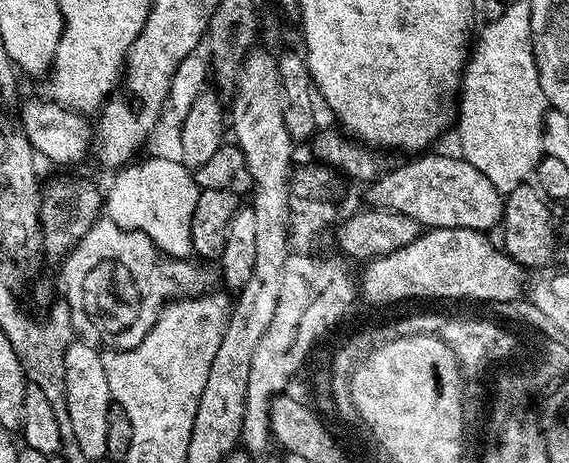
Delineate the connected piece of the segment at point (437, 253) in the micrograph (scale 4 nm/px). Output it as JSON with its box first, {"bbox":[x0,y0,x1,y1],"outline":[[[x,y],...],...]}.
{"bbox":[358,228,525,305],"outline":[[[438,228],[423,232],[399,251],[369,260],[358,289],[361,300],[386,305],[408,299],[472,299],[494,304],[519,298],[525,268],[501,248],[490,243],[485,232],[470,228]]]}

